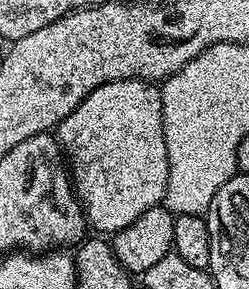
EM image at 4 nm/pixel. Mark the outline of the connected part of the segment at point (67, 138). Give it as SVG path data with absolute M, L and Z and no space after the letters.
M116 80L97 87L57 128L73 188L86 217L96 232L112 235L130 226L144 211L160 204L165 197L169 164L163 135L160 88L141 80Z

